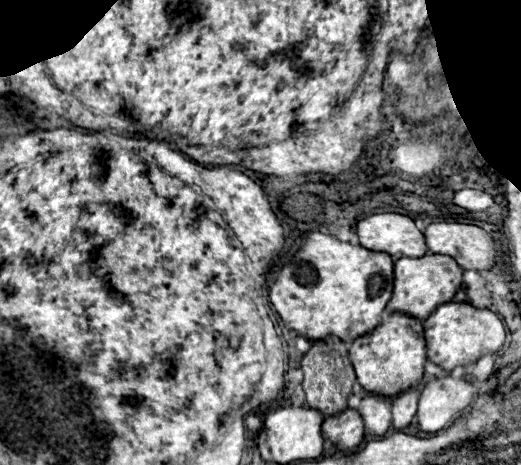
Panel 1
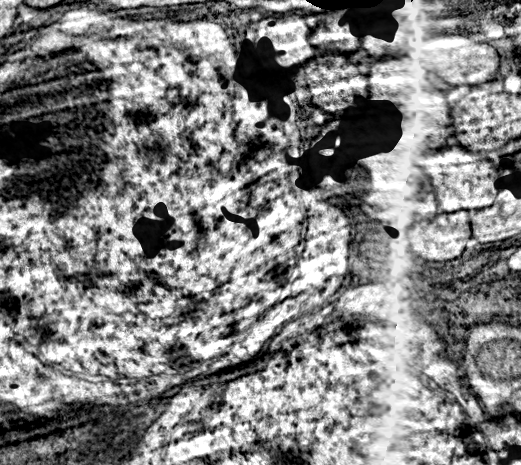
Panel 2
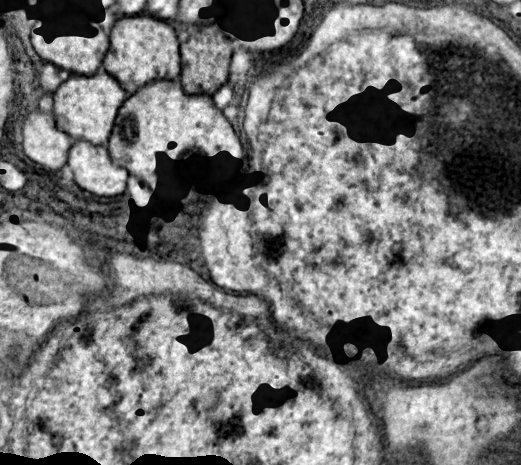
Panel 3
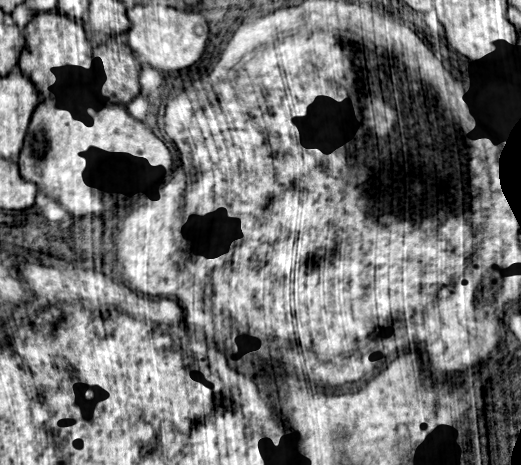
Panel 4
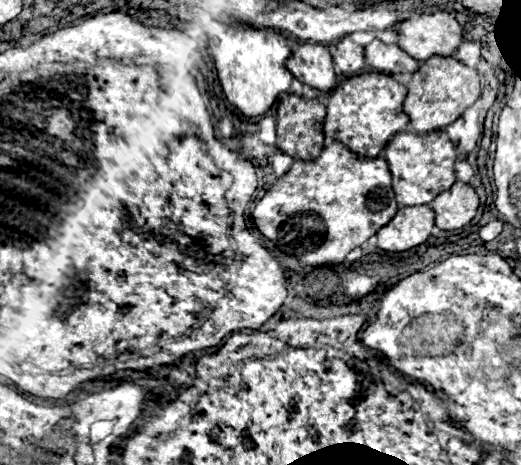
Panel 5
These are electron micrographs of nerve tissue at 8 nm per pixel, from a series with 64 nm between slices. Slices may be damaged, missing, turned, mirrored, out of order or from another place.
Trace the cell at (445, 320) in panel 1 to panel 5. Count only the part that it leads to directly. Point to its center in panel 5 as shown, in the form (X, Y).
(441, 89)

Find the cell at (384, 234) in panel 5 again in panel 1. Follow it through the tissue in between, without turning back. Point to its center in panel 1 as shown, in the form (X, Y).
(392, 233)

